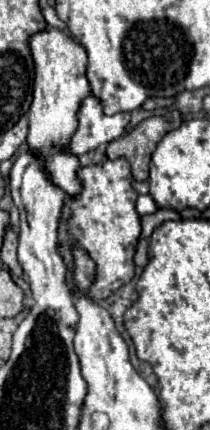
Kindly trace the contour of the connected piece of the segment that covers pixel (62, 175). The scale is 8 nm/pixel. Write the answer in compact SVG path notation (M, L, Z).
M46 28L30 38L32 58L34 58L34 100L30 106L30 132L26 138L28 150L42 160L42 168L50 182L56 184L72 200L82 192L82 182L76 172L80 170L80 160L68 150L70 138L78 128L76 112L82 100L90 94L90 84L86 78L86 52L70 36L56 28Z

